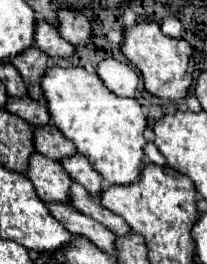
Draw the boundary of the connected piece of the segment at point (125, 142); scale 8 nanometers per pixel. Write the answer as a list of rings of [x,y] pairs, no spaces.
[[[49,67],[41,87],[51,123],[75,143],[79,155],[91,161],[91,167],[103,177],[105,185],[127,185],[139,177],[147,119],[137,99],[125,99],[111,93],[95,73],[87,73],[83,67]]]

